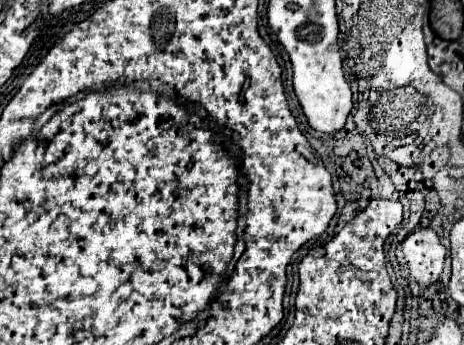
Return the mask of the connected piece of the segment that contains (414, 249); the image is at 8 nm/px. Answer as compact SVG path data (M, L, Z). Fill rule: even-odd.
M422 229L404 239L402 255L410 277L422 287L428 287L442 273L446 249L432 229Z

